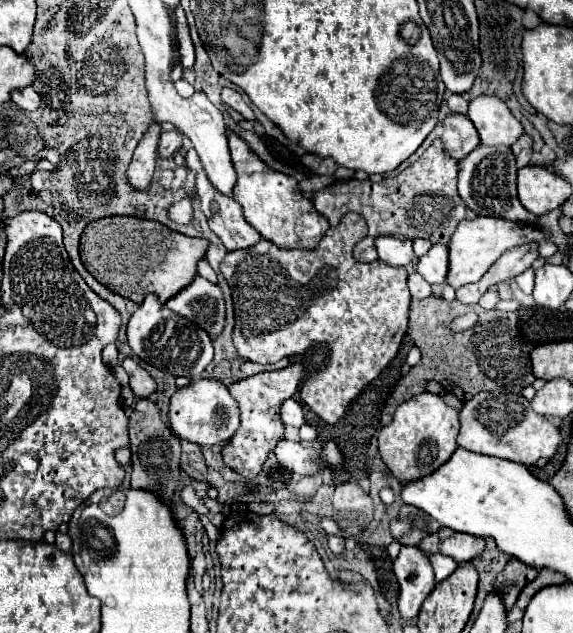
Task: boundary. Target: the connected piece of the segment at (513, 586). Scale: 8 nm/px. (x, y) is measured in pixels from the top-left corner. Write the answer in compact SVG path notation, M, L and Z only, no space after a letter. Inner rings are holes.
M510 558L506 568L496 576L494 580L494 592L502 598L506 610L510 610L522 592L522 588L538 576L540 570L534 570L534 566L526 566L524 562L518 562L516 558Z

